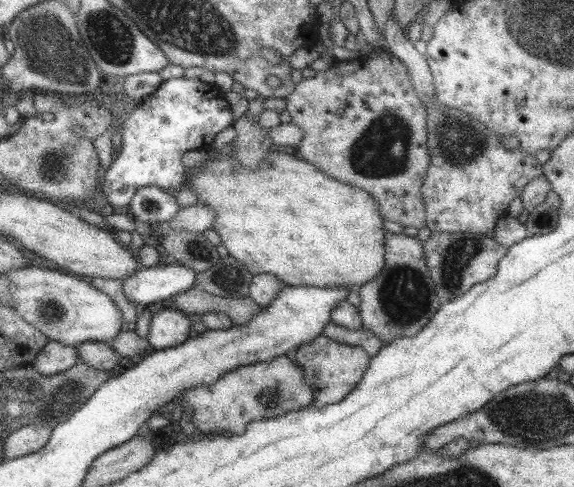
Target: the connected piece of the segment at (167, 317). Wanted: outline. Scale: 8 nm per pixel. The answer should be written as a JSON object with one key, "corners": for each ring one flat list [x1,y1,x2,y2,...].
{"corners":[[165,306,156,311,147,327,147,340,151,350,162,350,184,344,193,318,184,312]]}

